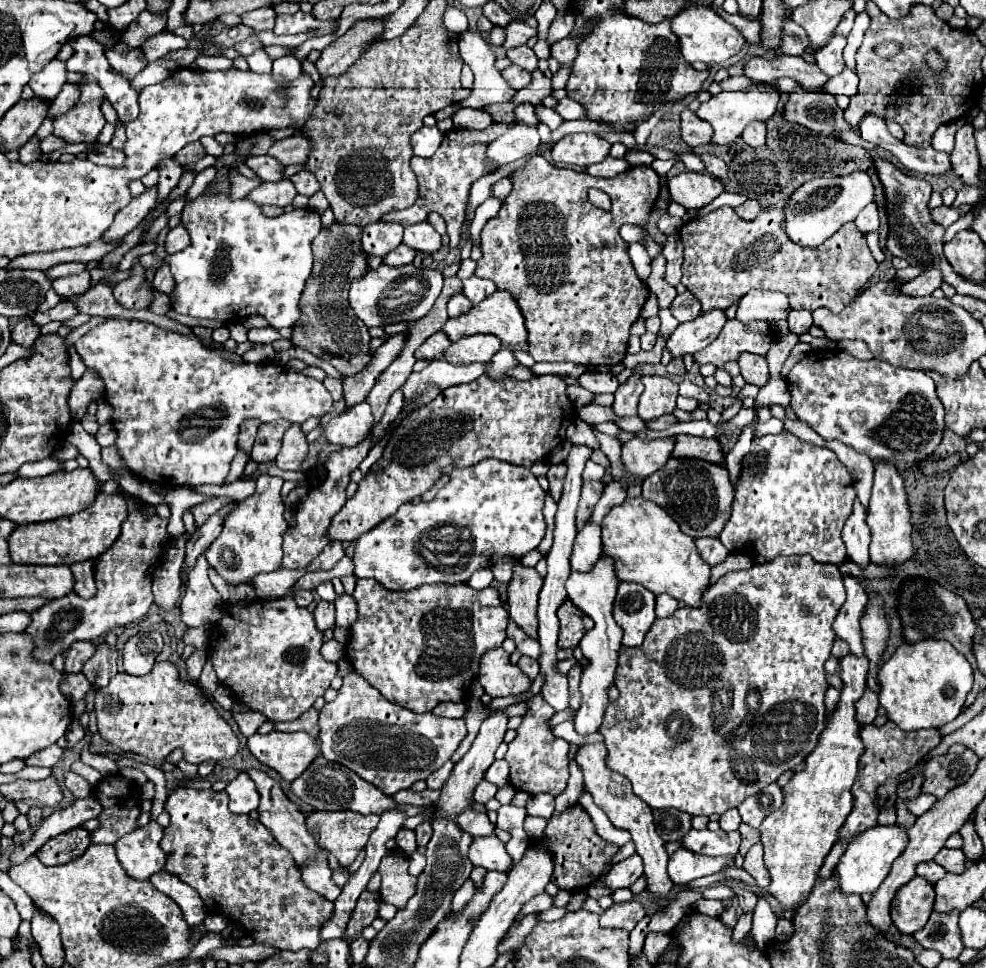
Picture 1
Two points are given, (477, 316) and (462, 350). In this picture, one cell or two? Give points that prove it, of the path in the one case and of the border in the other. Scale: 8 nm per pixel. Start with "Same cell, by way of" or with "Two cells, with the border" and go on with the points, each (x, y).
Two cells, with the border (452, 342), (457, 342), (460, 338), (474, 334), (493, 334), (500, 339), (503, 345)

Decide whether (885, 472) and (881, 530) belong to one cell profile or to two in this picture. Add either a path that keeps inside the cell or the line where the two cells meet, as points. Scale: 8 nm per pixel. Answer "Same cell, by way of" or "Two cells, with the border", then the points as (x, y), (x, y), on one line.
Same cell, by way of (876, 496)

